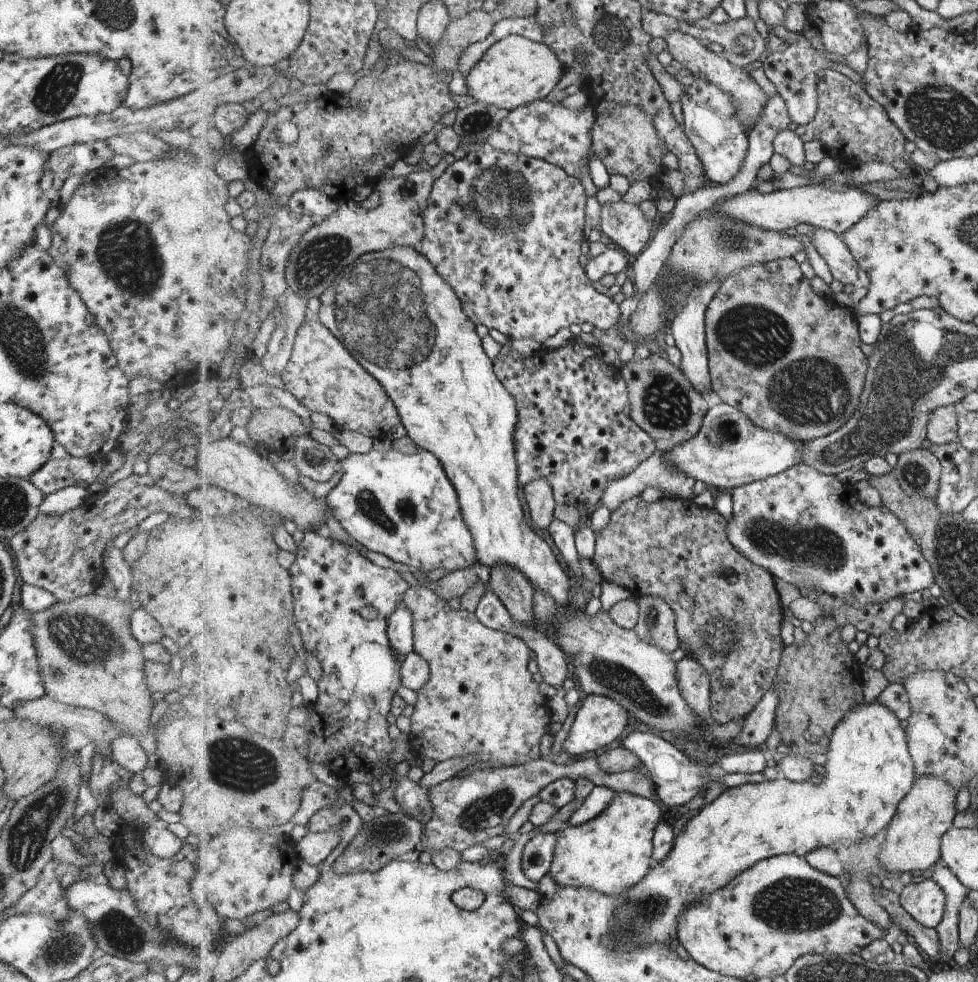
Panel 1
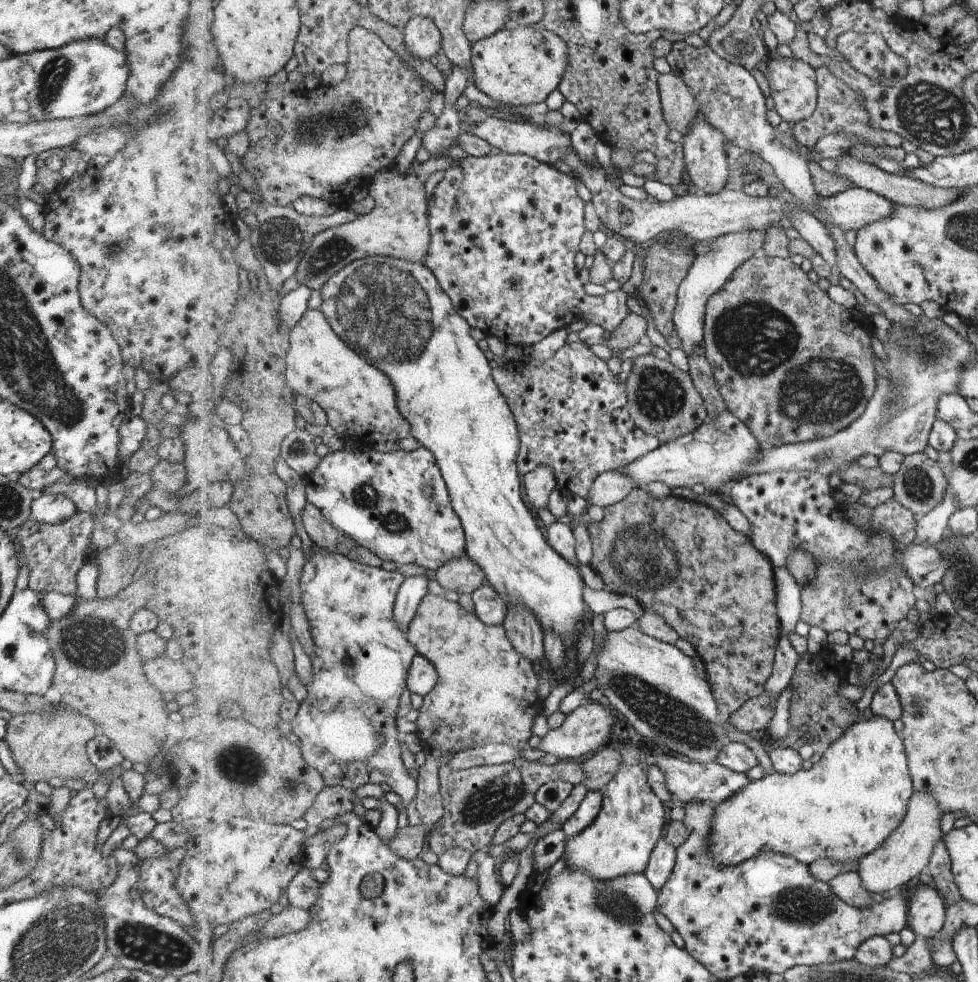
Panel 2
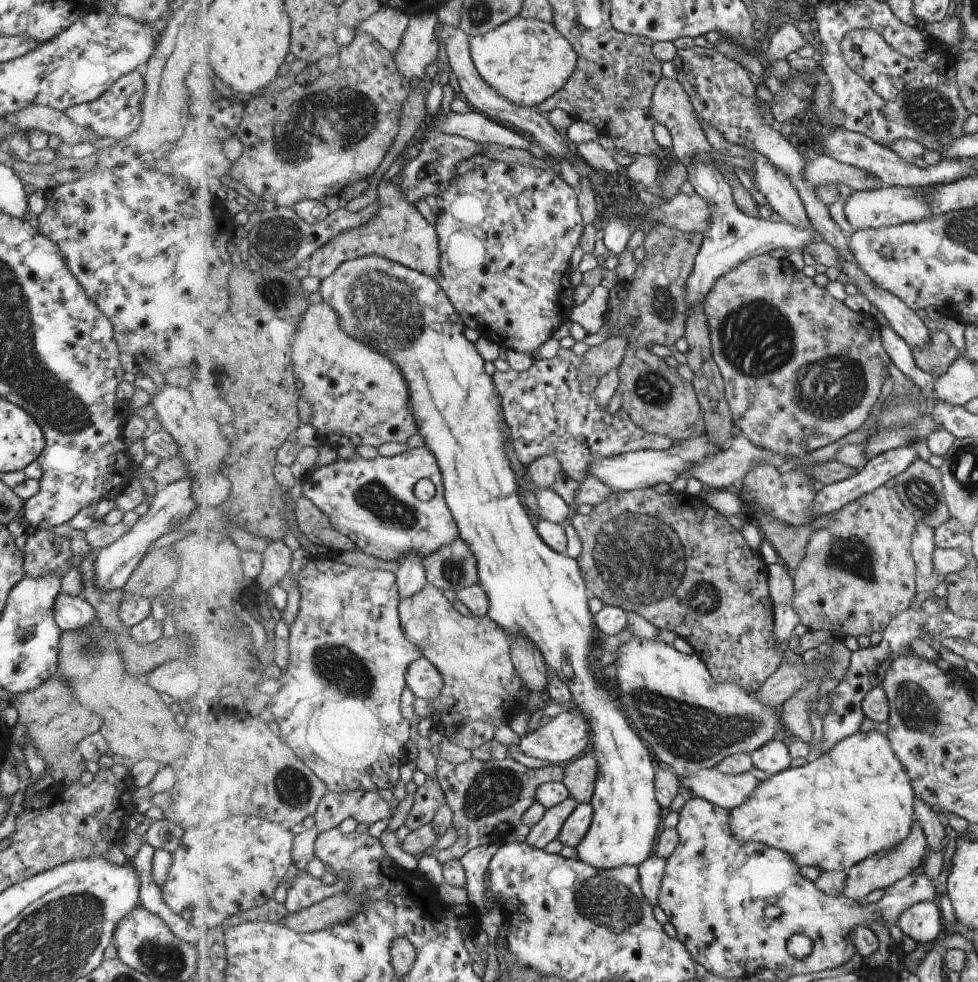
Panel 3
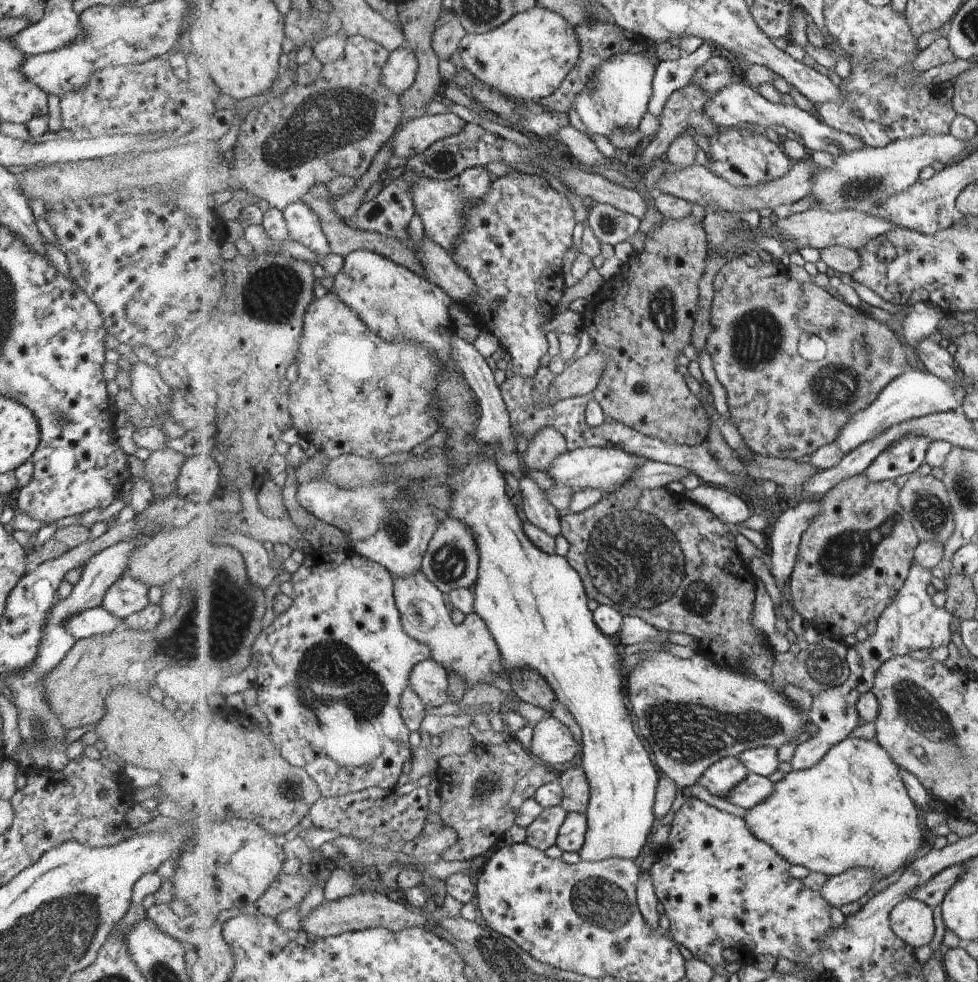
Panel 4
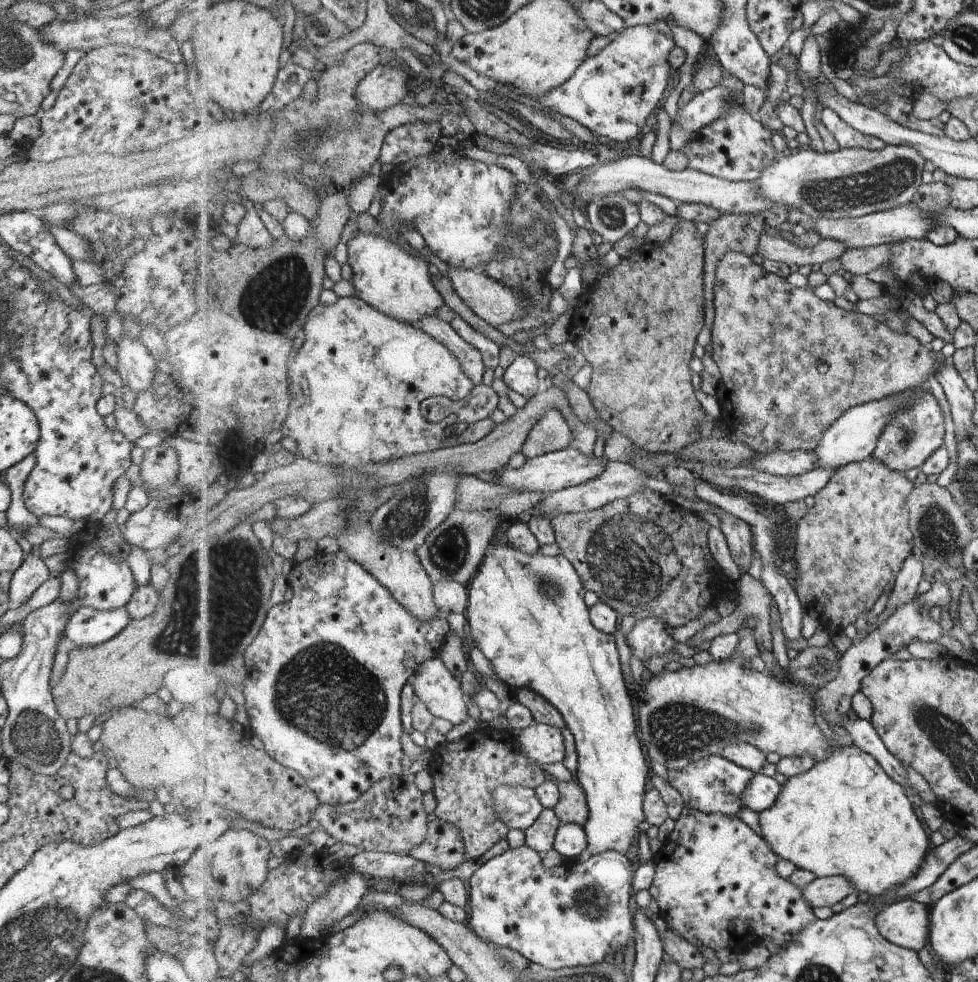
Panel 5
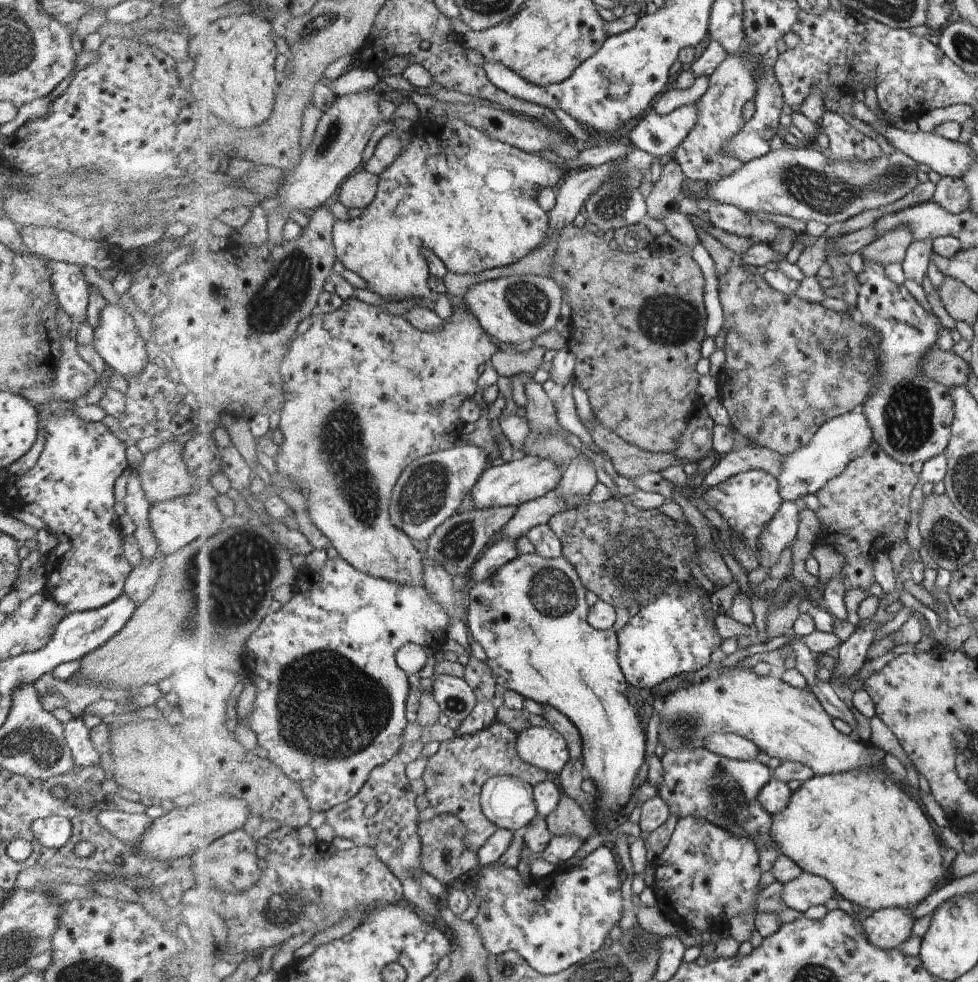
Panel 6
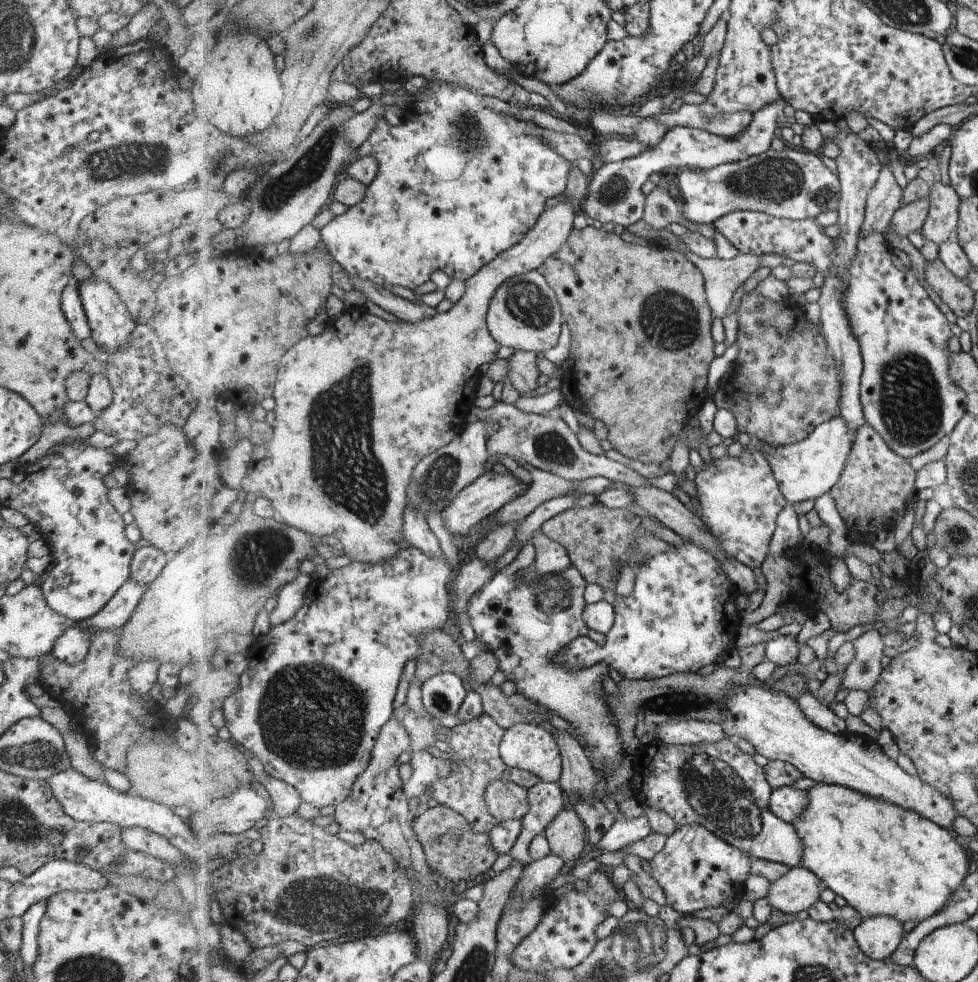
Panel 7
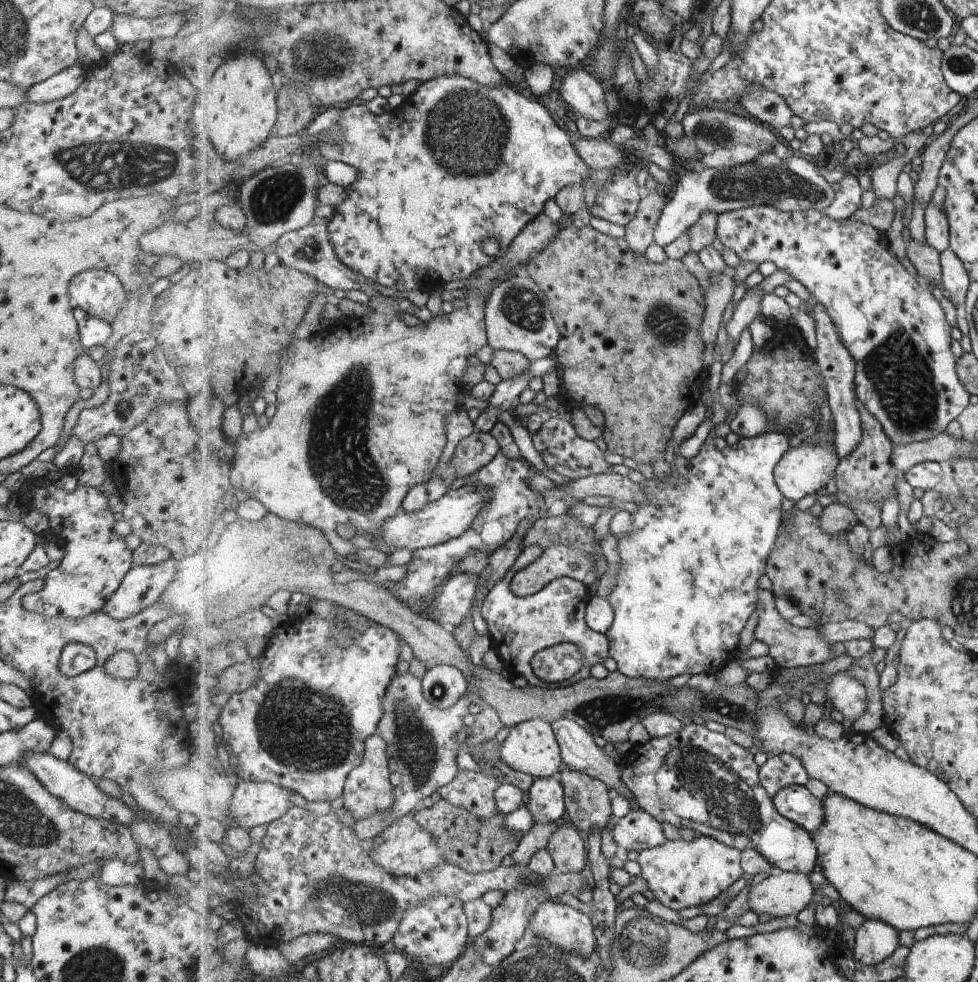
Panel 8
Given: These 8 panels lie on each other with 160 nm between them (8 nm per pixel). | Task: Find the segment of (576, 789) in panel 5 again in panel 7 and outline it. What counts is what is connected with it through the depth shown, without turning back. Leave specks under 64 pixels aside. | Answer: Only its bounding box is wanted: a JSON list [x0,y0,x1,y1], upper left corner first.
[544,809,590,868]

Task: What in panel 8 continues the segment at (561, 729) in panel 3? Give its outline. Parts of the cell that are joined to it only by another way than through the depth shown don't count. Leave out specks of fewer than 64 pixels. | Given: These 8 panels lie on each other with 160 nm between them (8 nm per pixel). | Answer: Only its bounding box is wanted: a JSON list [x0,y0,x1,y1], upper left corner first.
[500,717,565,779]

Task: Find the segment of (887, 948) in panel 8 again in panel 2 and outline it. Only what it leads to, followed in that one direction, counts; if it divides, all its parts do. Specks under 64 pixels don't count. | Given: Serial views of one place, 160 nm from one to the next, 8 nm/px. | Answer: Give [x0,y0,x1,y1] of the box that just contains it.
[908,883,949,940]

